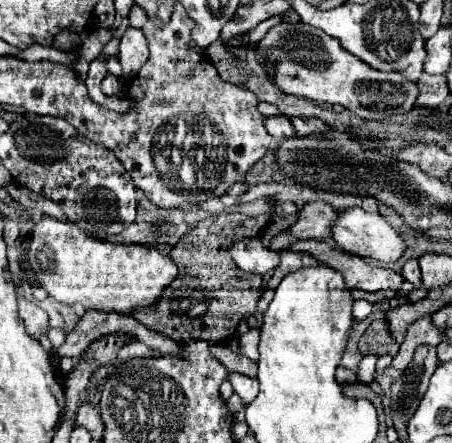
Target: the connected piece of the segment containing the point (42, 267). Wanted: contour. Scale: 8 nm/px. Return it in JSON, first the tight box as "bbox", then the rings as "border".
{"bbox":[28,216,178,314],"border":[[[42,216],[28,244],[28,264],[50,298],[62,304],[82,304],[86,310],[132,314],[136,308],[156,304],[160,292],[178,276],[170,256],[140,244],[112,244],[88,238],[72,222]]]}

